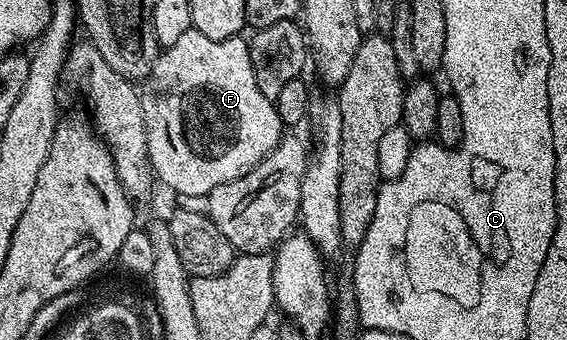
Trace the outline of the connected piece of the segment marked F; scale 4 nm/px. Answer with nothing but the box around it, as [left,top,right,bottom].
[139,28,282,198]

